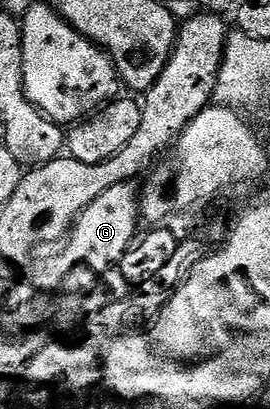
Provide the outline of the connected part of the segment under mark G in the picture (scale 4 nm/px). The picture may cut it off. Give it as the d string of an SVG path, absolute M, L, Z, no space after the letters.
M132 182L116 183L107 189L107 193L95 197L95 201L91 201L91 205L87 205L77 216L77 222L64 240L58 255L50 259L38 258L32 264L31 283L38 291L50 293L85 292L95 287L100 280L97 278L109 270L112 272L126 251L134 245L138 234L137 219L139 223L138 188Z

